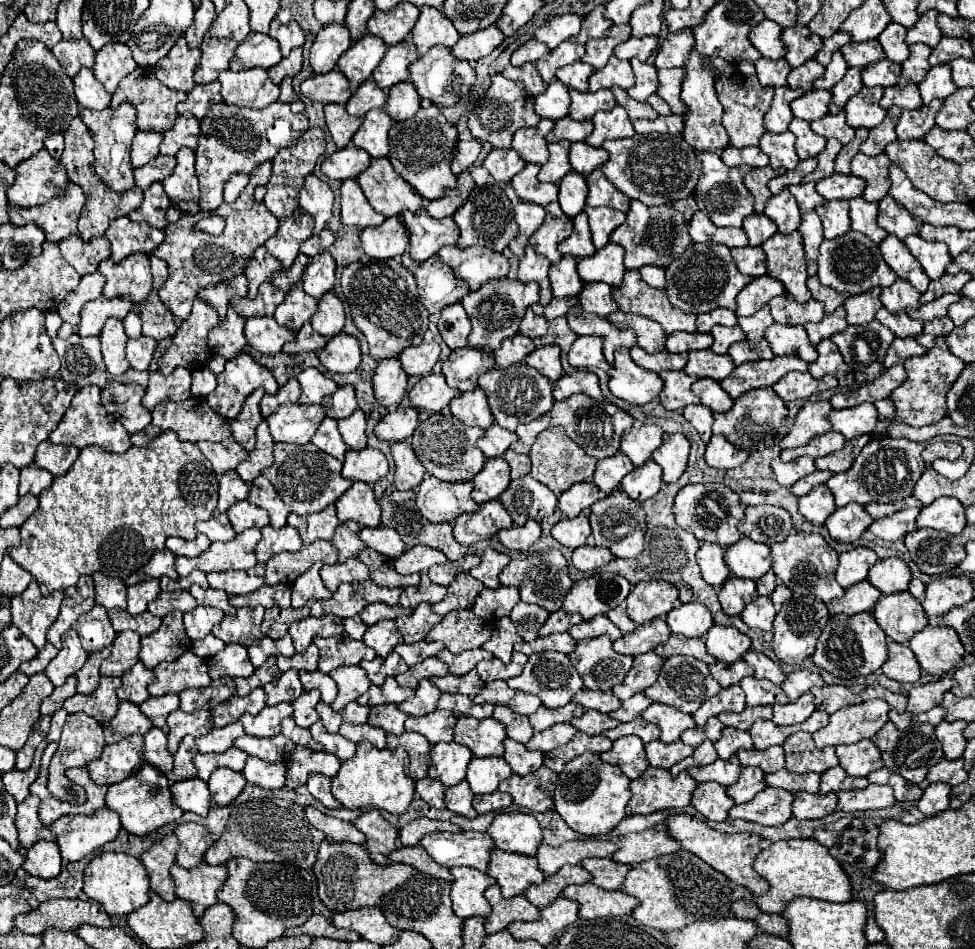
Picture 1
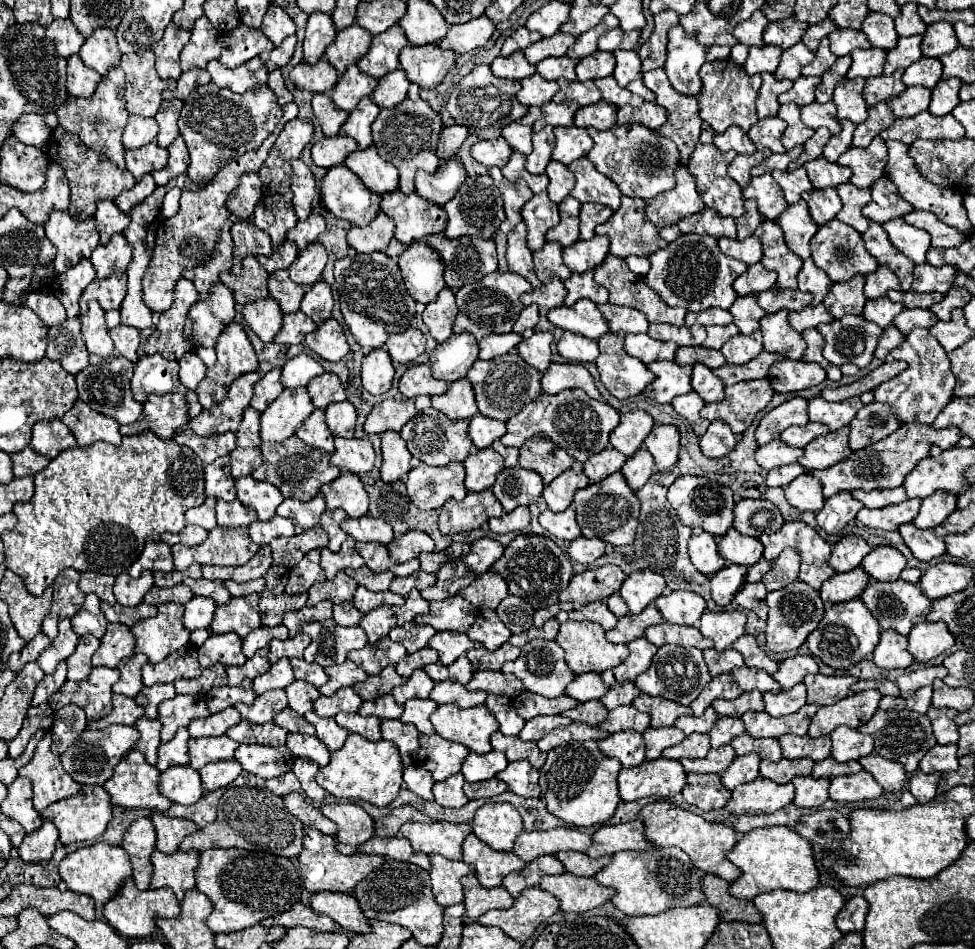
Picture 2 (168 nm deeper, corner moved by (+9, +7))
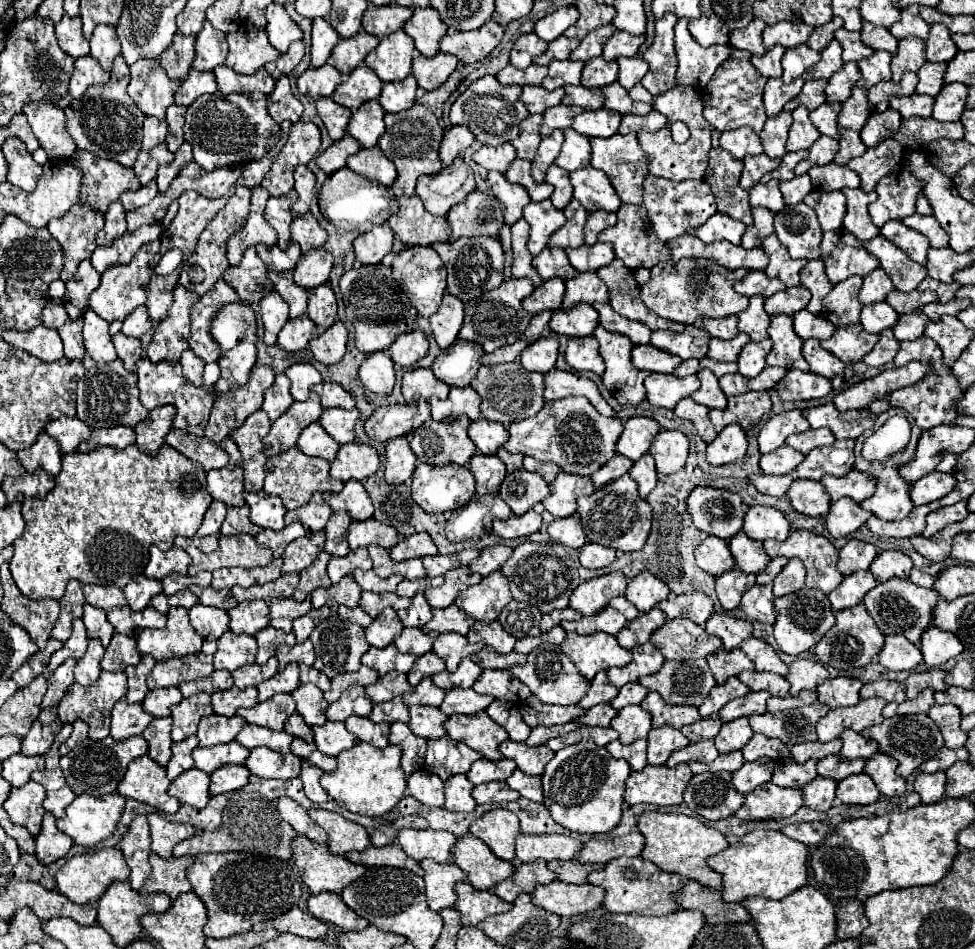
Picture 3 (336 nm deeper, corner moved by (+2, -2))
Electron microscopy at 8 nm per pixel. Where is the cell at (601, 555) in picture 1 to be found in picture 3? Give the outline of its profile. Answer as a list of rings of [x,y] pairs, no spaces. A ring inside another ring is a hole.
[[[584,544],[578,552],[578,560],[584,568],[596,570],[596,568],[606,568],[608,564],[612,564],[616,550],[612,548],[604,548],[600,544]]]

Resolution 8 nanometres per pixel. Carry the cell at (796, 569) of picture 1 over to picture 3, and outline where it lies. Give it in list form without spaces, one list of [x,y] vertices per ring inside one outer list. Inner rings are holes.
[[[794,530],[788,540],[764,542],[766,554],[770,558],[786,556],[786,558],[798,558],[802,560],[806,568],[806,586],[818,588],[824,594],[830,594],[840,582],[842,574],[836,570],[838,550],[830,544],[828,538],[812,534],[808,530]]]

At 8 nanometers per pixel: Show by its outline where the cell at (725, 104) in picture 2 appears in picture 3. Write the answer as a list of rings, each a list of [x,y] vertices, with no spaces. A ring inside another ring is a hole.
[[[726,60],[720,64],[720,68],[714,72],[712,80],[704,88],[704,118],[720,132],[734,130],[740,126],[750,126],[756,134],[762,132],[764,122],[766,122],[766,112],[764,112],[764,86],[768,80],[756,72],[750,60]]]

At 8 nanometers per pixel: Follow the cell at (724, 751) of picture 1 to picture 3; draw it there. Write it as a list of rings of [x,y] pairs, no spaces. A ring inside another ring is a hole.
[[[736,718],[732,722],[724,722],[718,736],[714,738],[714,744],[718,752],[728,754],[732,750],[740,750],[750,738],[752,738],[752,728],[748,724],[748,718]]]

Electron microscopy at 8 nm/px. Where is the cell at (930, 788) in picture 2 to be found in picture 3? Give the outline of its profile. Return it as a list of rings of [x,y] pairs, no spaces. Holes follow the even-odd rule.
[[[934,772],[934,774],[918,774],[914,780],[914,790],[920,794],[924,804],[936,804],[942,800],[946,788],[946,774]]]

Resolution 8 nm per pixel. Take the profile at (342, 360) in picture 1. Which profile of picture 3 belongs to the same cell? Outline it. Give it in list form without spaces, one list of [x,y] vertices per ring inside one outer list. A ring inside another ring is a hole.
[[[334,322],[322,336],[310,340],[314,358],[322,364],[336,364],[342,360],[348,342],[348,328],[344,322]]]

